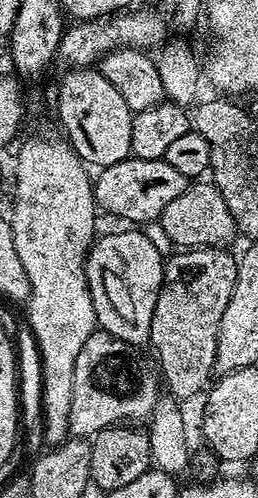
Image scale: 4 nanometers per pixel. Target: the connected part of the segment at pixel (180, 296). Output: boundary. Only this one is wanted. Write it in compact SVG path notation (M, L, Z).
M225 247L178 250L165 261L162 270L160 294L156 298L156 310L152 310L149 347L154 348L154 356L158 359L156 368L165 387L166 384L170 387L167 388L169 395L179 402L192 399L197 392L205 393L212 380L220 320L224 315L224 310L228 307L228 300L232 297L233 287L236 286L237 280L238 260L235 254L233 256L232 253L226 251L230 250Z

